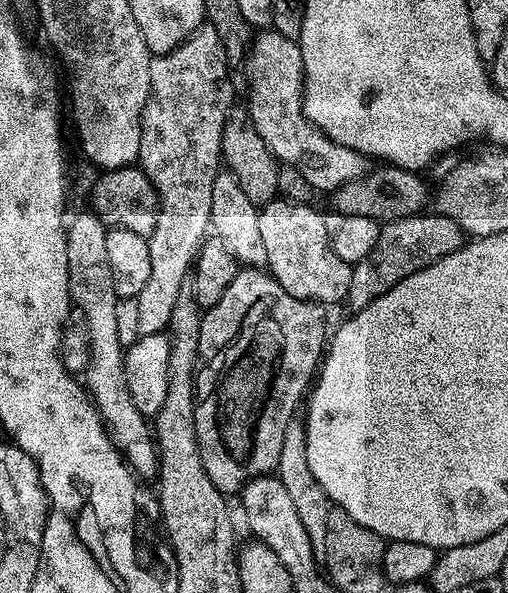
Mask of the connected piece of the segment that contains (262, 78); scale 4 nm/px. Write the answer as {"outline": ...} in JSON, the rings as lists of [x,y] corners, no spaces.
{"outline":[[[267,29],[255,36],[252,40],[250,54],[246,60],[246,72],[248,71],[248,100],[246,106],[262,141],[276,156],[281,164],[298,169],[310,185],[314,185],[317,192],[331,193],[343,183],[349,183],[355,179],[369,174],[370,163],[365,156],[360,155],[354,149],[346,149],[338,145],[330,137],[323,135],[304,115],[304,66],[302,65],[302,53],[297,44],[291,39],[282,37],[275,29]]]}

